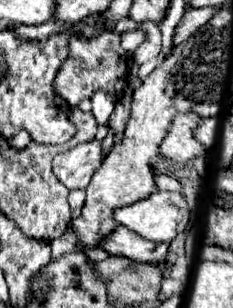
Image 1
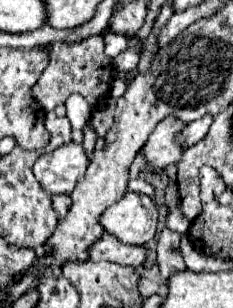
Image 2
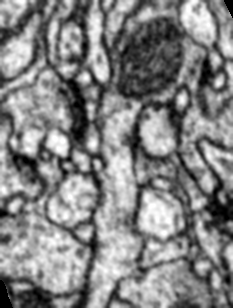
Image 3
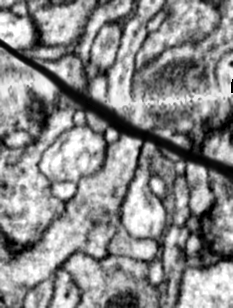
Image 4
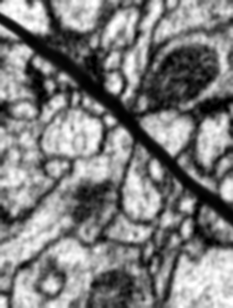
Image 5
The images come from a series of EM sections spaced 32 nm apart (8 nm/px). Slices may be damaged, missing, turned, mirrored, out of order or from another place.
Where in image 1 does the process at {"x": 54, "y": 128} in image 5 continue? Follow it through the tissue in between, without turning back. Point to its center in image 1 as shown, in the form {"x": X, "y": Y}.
{"x": 74, "y": 167}

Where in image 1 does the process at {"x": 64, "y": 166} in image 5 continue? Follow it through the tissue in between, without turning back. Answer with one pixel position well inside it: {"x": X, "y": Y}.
{"x": 76, "y": 196}

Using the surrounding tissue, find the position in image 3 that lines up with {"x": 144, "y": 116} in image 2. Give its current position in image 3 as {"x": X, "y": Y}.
{"x": 123, "y": 120}

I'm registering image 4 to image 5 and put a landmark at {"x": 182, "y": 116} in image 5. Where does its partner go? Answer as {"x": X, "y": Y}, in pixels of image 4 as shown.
{"x": 185, "y": 131}

